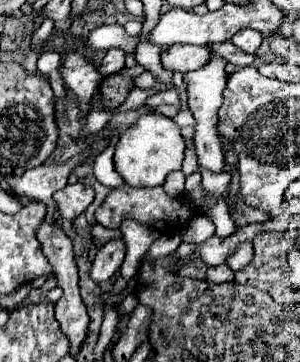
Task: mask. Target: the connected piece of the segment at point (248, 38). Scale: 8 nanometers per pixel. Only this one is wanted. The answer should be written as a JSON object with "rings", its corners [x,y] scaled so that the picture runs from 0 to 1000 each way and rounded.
{"rings":[[[813,77],[773,99],[773,122],[787,122],[800,138],[813,138],[827,149],[847,149],[860,138],[860,127],[873,122],[873,110],[880,110],[873,94],[860,83],[833,83],[833,77]]]}

